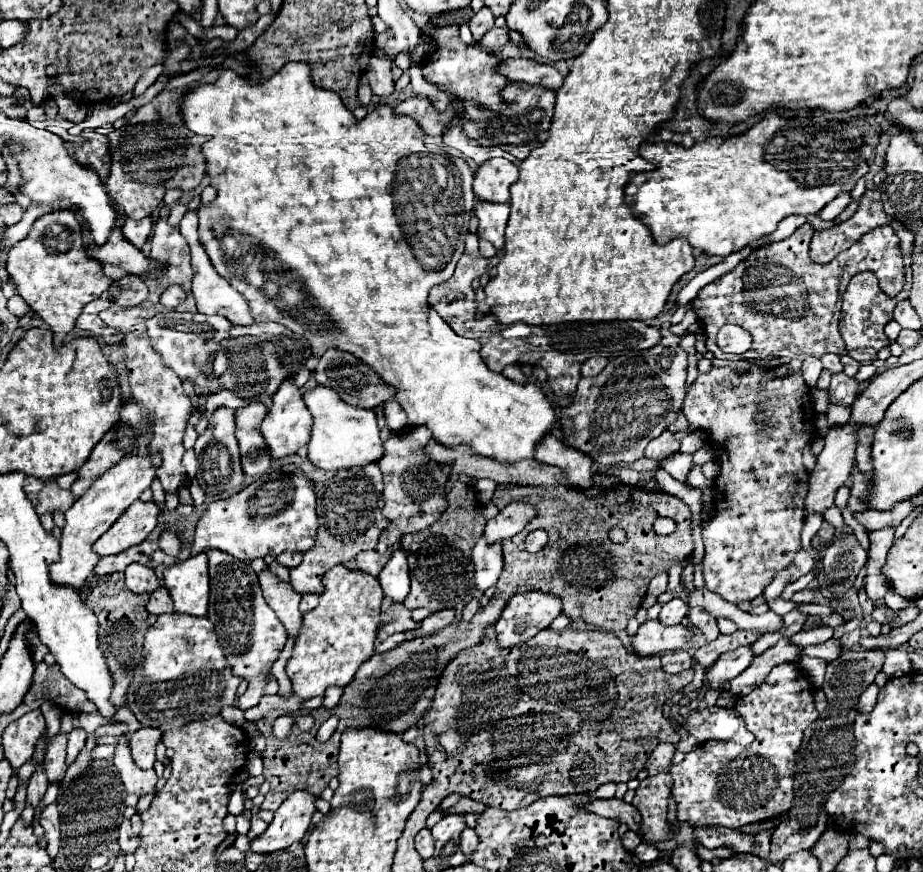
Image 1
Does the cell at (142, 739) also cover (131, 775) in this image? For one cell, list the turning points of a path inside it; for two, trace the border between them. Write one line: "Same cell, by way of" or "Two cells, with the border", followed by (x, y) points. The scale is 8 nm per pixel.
Two cells, with the border (128, 735), (129, 750), (132, 759), (143, 770), (153, 770)

